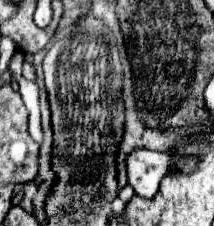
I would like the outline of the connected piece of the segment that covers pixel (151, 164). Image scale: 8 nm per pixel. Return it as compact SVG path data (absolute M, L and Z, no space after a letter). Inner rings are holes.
M136 150L132 158L128 158L128 184L140 198L152 200L172 162L176 160L168 152Z

